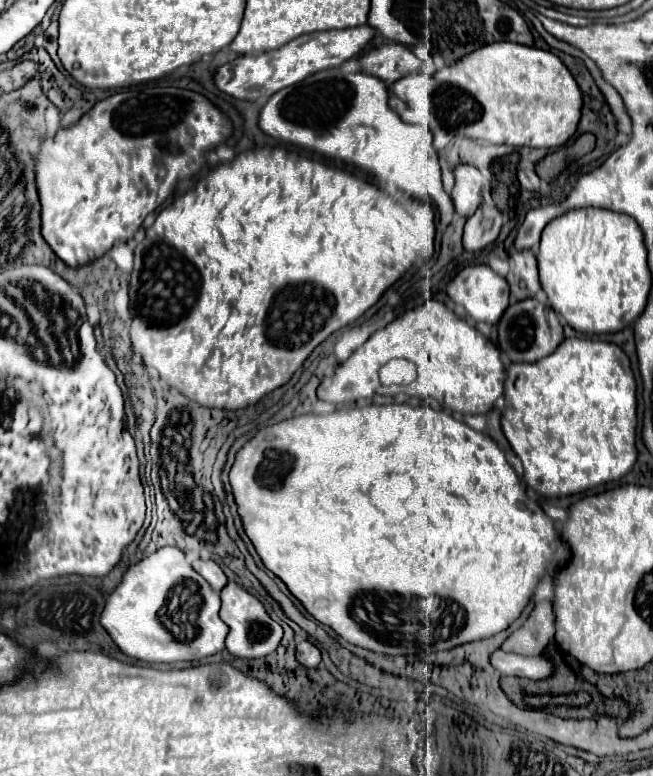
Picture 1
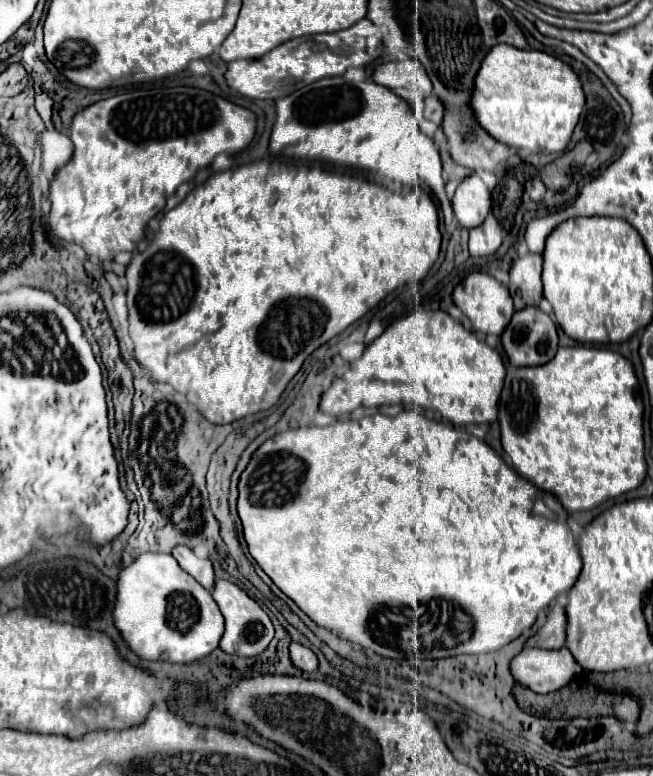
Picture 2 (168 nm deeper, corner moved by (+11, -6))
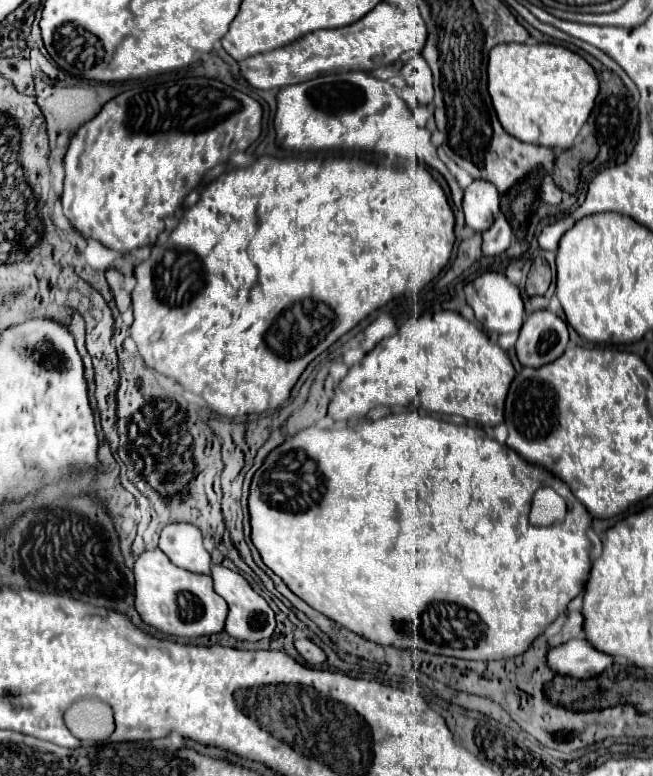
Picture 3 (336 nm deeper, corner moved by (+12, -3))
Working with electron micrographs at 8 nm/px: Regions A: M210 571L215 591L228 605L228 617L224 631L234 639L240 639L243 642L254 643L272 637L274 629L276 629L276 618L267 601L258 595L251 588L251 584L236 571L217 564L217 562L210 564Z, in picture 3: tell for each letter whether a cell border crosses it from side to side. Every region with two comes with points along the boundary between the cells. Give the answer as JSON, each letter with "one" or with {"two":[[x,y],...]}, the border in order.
{"A":"one"}

